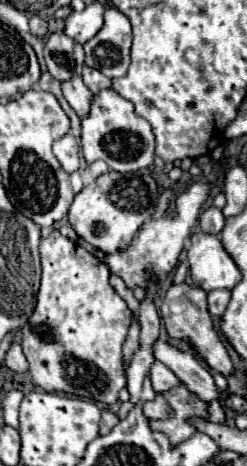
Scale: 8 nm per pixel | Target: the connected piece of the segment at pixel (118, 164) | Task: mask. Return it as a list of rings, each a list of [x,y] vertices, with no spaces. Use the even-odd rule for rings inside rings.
[[[112,89],[94,95],[92,113],[82,119],[82,153],[86,163],[94,163],[98,159],[106,161],[114,171],[128,173],[144,167],[152,167],[154,163],[154,137],[148,121],[136,117],[132,103],[124,101]]]

